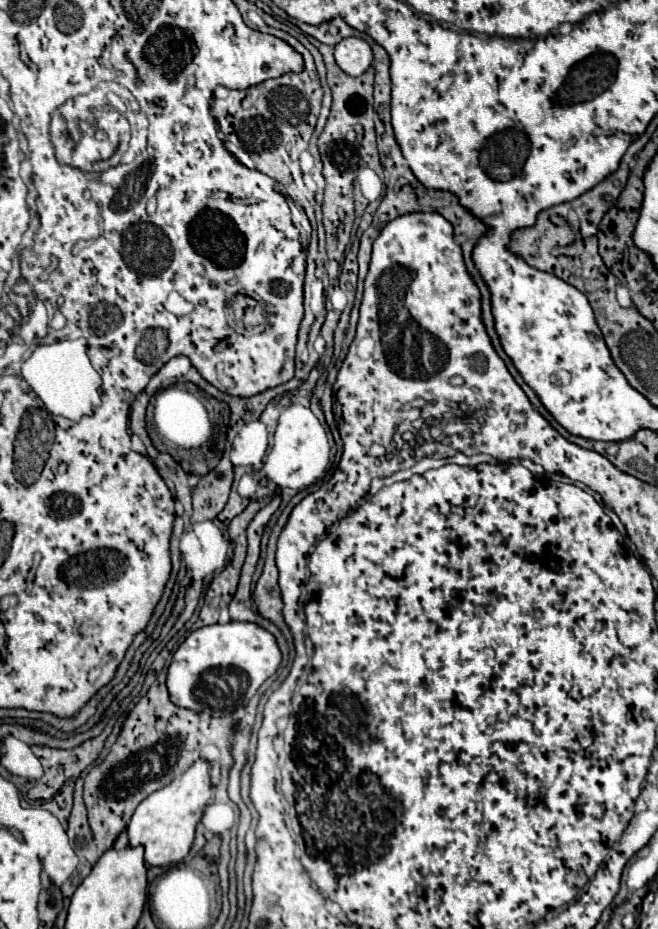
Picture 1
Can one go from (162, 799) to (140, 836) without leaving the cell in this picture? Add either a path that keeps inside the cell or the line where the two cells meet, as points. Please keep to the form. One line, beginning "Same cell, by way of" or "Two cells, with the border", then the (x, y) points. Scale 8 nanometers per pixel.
Same cell, by way of (148, 820)

